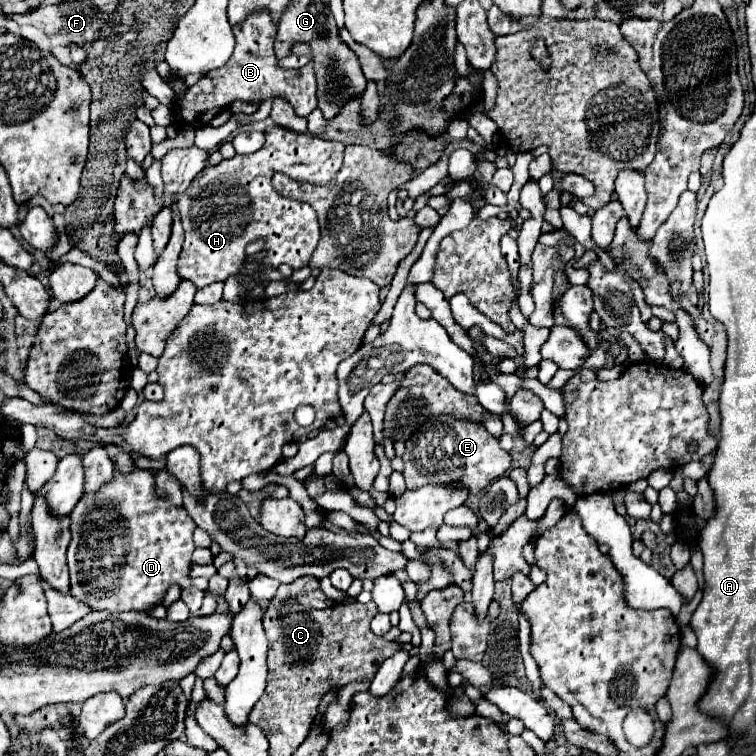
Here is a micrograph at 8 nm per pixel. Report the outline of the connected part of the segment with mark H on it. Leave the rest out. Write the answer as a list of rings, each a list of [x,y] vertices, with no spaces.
[[[269,125],[263,149],[251,155],[223,159],[217,167],[207,167],[199,177],[195,177],[187,193],[177,197],[185,231],[185,243],[179,257],[181,279],[189,279],[197,289],[201,289],[217,281],[227,281],[227,277],[235,275],[247,289],[253,289],[259,281],[255,279],[255,273],[243,273],[243,267],[247,263],[245,247],[257,239],[265,241],[265,255],[257,259],[259,271],[265,267],[277,269],[281,263],[287,263],[293,269],[305,267],[321,237],[315,209],[303,201],[281,197],[271,185],[271,177],[277,171],[289,169],[289,177],[293,179],[323,183],[327,175],[329,179],[335,177],[341,167],[343,149],[343,143]]]

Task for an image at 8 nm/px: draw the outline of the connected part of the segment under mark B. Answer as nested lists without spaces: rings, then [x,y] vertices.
[[[267,9],[251,11],[245,21],[233,25],[233,33],[237,39],[233,57],[227,61],[227,65],[209,71],[207,77],[203,77],[199,83],[195,83],[185,91],[183,99],[179,101],[179,117],[175,119],[177,125],[203,127],[209,125],[209,121],[225,107],[229,107],[233,101],[241,99],[241,101],[263,103],[277,93],[287,97],[287,101],[291,103],[291,107],[299,117],[307,117],[317,107],[312,55],[309,65],[303,69],[283,69],[277,65],[277,57],[273,53],[277,23],[273,21]]]

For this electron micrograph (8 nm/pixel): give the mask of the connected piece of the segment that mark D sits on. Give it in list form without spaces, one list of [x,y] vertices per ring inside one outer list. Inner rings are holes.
[[[115,467],[115,477],[113,477],[115,481],[111,481],[111,483],[103,483],[101,487],[99,487],[99,491],[97,493],[85,493],[81,499],[79,499],[79,503],[75,505],[75,509],[71,511],[71,525],[69,525],[69,531],[71,531],[71,543],[69,543],[69,551],[67,551],[67,563],[69,563],[69,571],[71,571],[71,595],[77,599],[77,601],[81,601],[81,603],[85,603],[85,605],[89,605],[91,609],[99,609],[99,611],[111,611],[111,613],[119,613],[119,611],[131,611],[131,609],[135,609],[135,611],[151,611],[153,607],[157,607],[157,605],[161,605],[163,603],[163,599],[165,599],[165,593],[167,593],[167,589],[171,587],[171,585],[181,585],[183,589],[187,589],[187,585],[191,585],[191,577],[189,577],[189,569],[191,569],[191,553],[193,553],[193,529],[195,529],[195,521],[189,517],[189,513],[183,509],[183,507],[179,507],[179,505],[173,505],[171,501],[167,501],[167,499],[161,499],[159,495],[157,495],[157,491],[155,491],[155,477],[151,475],[151,471],[141,471],[141,469],[135,469],[135,471],[131,471],[131,473],[121,473],[117,467]],[[121,529],[123,529],[123,541],[125,541],[125,547],[123,547],[123,555],[119,555],[119,557],[125,557],[125,563],[119,563],[119,565],[115,565],[115,561],[121,561],[121,559],[115,559],[117,557],[117,551],[121,551],[121,545],[117,545],[117,541],[121,541]],[[91,581],[97,581],[99,583],[99,587],[85,587],[87,583],[91,583]]]

